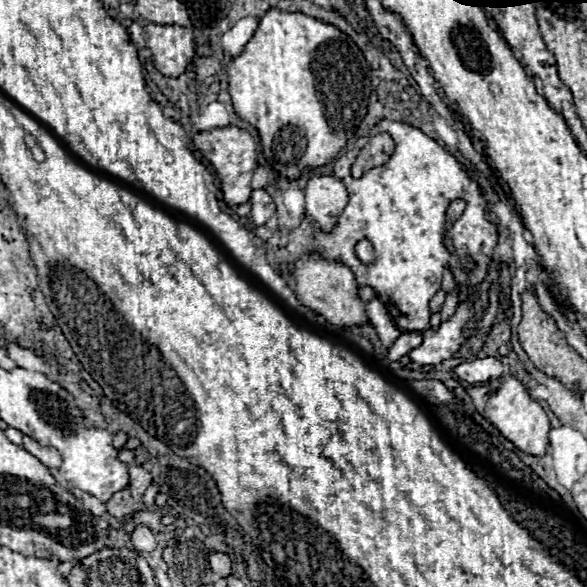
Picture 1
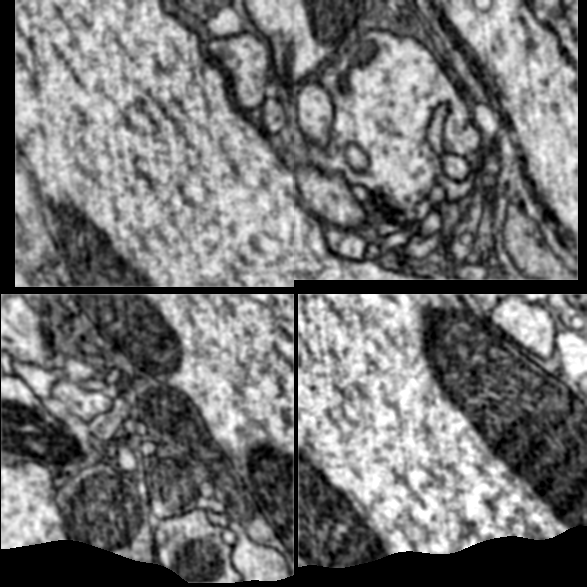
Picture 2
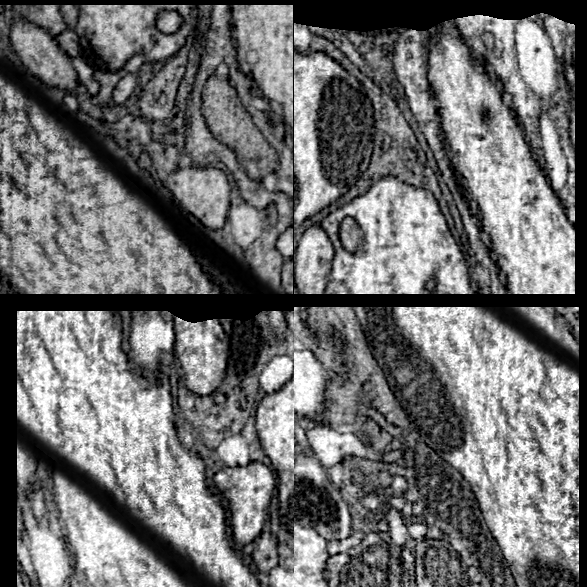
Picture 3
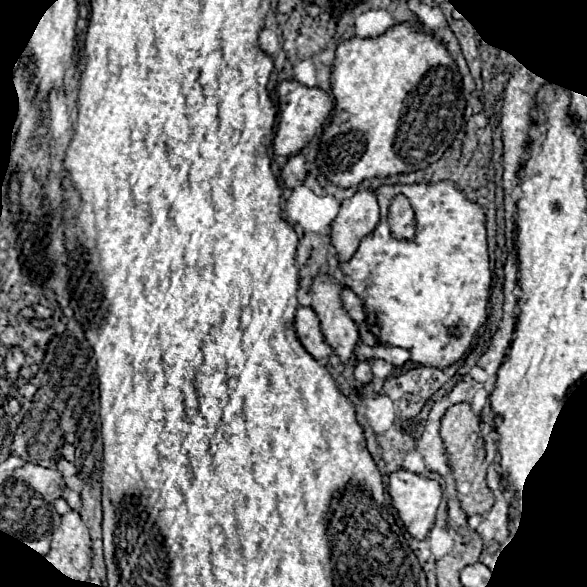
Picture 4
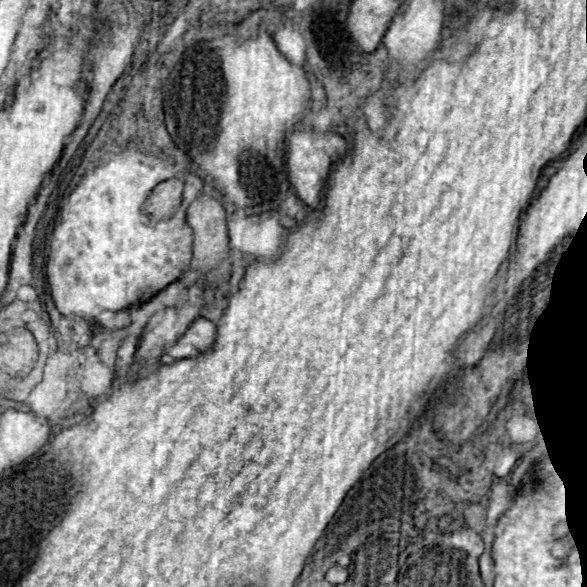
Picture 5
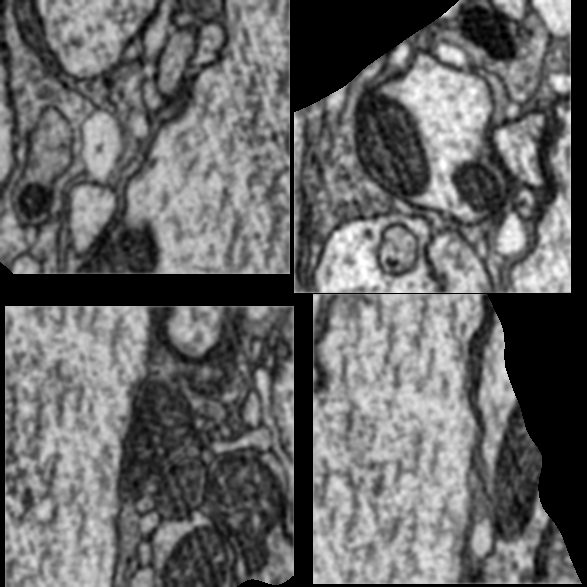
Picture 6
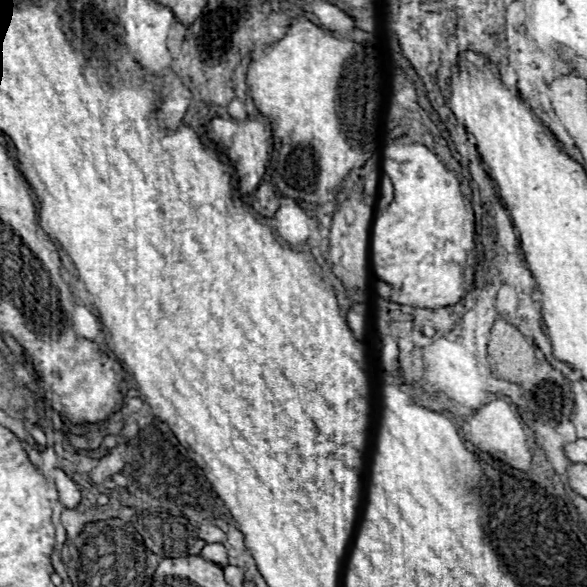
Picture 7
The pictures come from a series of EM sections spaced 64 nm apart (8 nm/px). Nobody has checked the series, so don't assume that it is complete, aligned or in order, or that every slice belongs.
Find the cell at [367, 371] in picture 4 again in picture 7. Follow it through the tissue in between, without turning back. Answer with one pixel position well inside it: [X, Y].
[389, 350]

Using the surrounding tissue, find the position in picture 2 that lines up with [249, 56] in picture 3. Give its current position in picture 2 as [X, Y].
[539, 194]

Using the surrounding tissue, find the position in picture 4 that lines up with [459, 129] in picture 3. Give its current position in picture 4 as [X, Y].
[537, 162]

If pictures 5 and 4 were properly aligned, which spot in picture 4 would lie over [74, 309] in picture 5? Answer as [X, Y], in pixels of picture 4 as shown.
[426, 364]

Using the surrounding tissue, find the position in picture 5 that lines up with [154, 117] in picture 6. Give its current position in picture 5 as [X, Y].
[117, 384]

